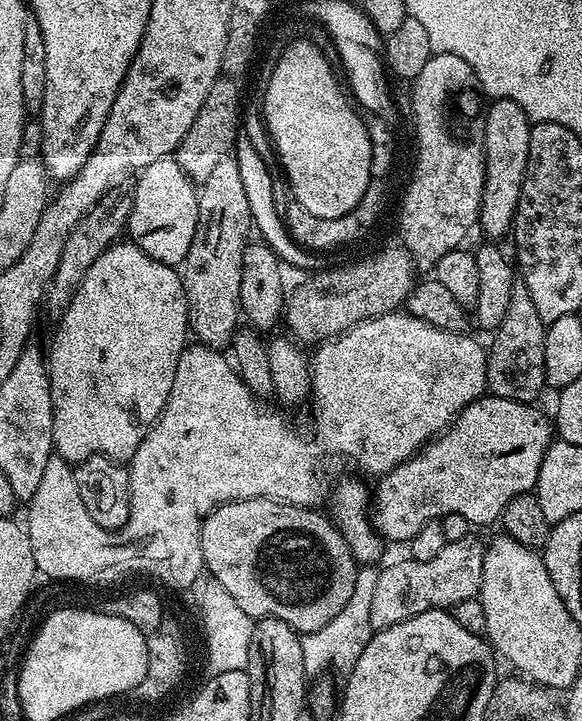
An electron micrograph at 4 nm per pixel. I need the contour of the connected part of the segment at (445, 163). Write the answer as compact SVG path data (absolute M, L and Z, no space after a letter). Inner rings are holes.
M438 52L422 66L422 74L418 74L416 79L411 81L412 88L412 112L416 115L416 173L412 176L412 181L408 184L408 189L404 192L404 201L400 204L400 232L404 235L403 247L407 248L412 263L417 269L435 269L438 258L450 250L461 247L468 236L471 228L477 227L480 218L480 203L482 202L482 190L484 189L484 114L486 111L486 100L482 95L480 83L476 77L476 71L462 58L458 58L452 52Z

